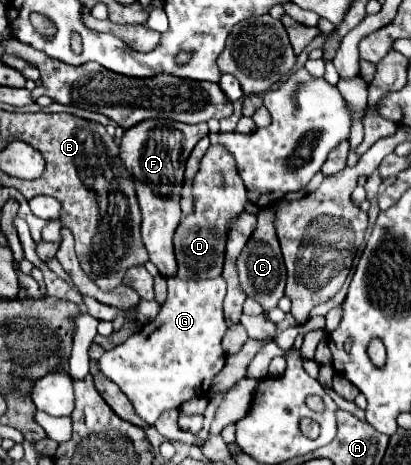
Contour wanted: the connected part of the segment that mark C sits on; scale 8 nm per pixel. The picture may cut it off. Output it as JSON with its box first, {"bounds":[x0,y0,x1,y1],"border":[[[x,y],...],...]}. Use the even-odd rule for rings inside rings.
{"bounds":[237,209,285,313],"border":[[[261,209],[259,215],[257,215],[257,229],[251,237],[251,241],[245,245],[239,261],[237,261],[237,267],[239,267],[239,279],[241,279],[241,285],[243,285],[243,291],[259,301],[265,309],[265,313],[273,307],[277,307],[279,299],[283,297],[283,291],[285,291],[285,263],[283,263],[283,255],[281,255],[281,249],[279,249],[279,241],[277,241],[277,233],[275,233],[275,215],[271,209]]]}

